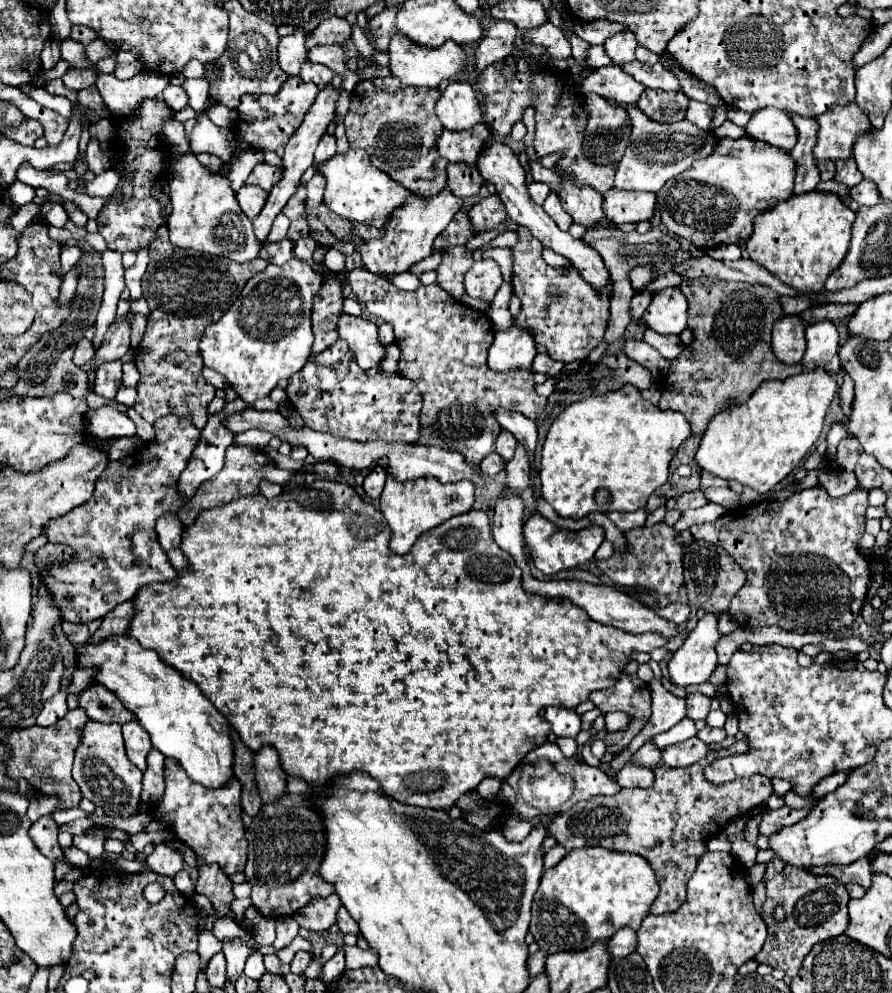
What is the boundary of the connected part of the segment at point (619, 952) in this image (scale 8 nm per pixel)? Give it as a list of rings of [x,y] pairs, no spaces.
[[[619,929],[609,939],[609,953],[613,957],[627,957],[637,949],[637,933],[633,929]]]

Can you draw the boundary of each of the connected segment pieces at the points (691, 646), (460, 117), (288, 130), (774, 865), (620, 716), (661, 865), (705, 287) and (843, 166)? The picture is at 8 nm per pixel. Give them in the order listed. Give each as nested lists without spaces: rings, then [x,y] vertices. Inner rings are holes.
[[[707,613],[699,619],[693,633],[673,653],[673,659],[669,661],[669,677],[673,685],[689,687],[709,681],[717,667],[715,645],[721,637],[717,631],[717,617],[719,615]]]
[[[453,81],[437,101],[437,117],[449,131],[465,131],[481,123],[481,107],[473,87],[465,81]]]
[[[287,77],[285,85],[281,85],[279,93],[275,95],[269,93],[245,95],[241,97],[241,105],[237,107],[239,115],[235,119],[235,131],[241,135],[241,141],[249,143],[257,151],[277,151],[297,131],[297,125],[301,125],[317,93],[319,93],[317,85],[305,83],[301,81],[301,77]]]
[[[781,857],[769,861],[765,871],[765,887],[767,887],[767,899],[761,909],[761,919],[767,925],[767,939],[763,949],[755,955],[755,961],[771,965],[773,969],[781,969],[789,977],[795,977],[801,969],[805,955],[811,951],[815,943],[837,937],[847,929],[849,895],[845,891],[845,885],[839,883],[837,879],[827,875],[825,877],[807,875],[805,869],[797,869],[785,863]],[[777,905],[783,905],[783,909],[787,911],[783,923],[777,923],[773,919],[773,909]]]
[[[613,711],[605,715],[605,731],[607,733],[615,733],[619,729],[625,729],[625,725],[629,725],[629,717],[621,711]]]
[[[737,741],[735,745],[721,749],[721,751],[711,751],[707,757],[703,757],[701,761],[689,765],[689,767],[669,767],[665,763],[657,765],[653,769],[655,773],[655,781],[651,787],[647,789],[621,789],[621,793],[615,793],[613,797],[591,797],[587,801],[579,801],[575,807],[571,807],[565,813],[559,813],[549,827],[549,835],[557,839],[557,843],[565,845],[567,851],[575,849],[575,847],[585,847],[585,845],[599,845],[611,851],[629,851],[629,853],[637,853],[643,855],[653,871],[659,877],[659,885],[661,891],[657,895],[657,899],[651,905],[651,913],[653,915],[663,915],[669,911],[677,911],[677,907],[683,905],[685,901],[685,891],[687,891],[687,883],[691,879],[691,875],[697,869],[699,859],[703,857],[703,853],[707,851],[707,841],[711,837],[715,837],[727,821],[737,819],[737,817],[745,817],[749,813],[753,813],[759,807],[765,807],[769,797],[773,795],[773,785],[771,779],[763,777],[763,775],[753,775],[753,777],[743,777],[737,779],[733,783],[727,785],[713,785],[703,777],[703,767],[707,763],[711,763],[713,759],[721,757],[721,755],[737,755],[737,753],[745,753],[749,747],[747,741]]]
[[[705,277],[705,281],[687,281],[679,287],[689,301],[689,329],[695,333],[695,343],[685,347],[681,355],[671,361],[671,373],[661,381],[663,397],[661,409],[683,413],[691,425],[691,439],[685,441],[675,453],[669,469],[669,481],[653,497],[649,497],[645,511],[651,515],[667,499],[695,491],[699,487],[701,467],[695,463],[695,451],[709,425],[709,421],[735,405],[745,403],[751,393],[767,379],[787,379],[803,371],[801,365],[783,365],[771,351],[773,323],[783,317],[779,295],[765,285],[721,281]]]
[[[853,159],[837,161],[835,167],[837,167],[835,177],[833,177],[835,181],[839,181],[839,183],[843,183],[847,187],[853,187],[853,185],[857,185],[857,181],[861,181],[861,173],[859,173],[859,169],[857,169]]]

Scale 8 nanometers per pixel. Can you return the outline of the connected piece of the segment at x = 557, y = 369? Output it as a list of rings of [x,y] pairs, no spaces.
[[[537,353],[535,361],[533,361],[533,371],[535,373],[541,373],[541,375],[547,375],[547,377],[555,377],[557,373],[561,373],[561,369],[565,367],[563,363],[559,361],[553,361],[547,353]]]

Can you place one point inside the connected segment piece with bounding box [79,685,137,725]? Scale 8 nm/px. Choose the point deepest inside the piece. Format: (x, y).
(101, 705)

